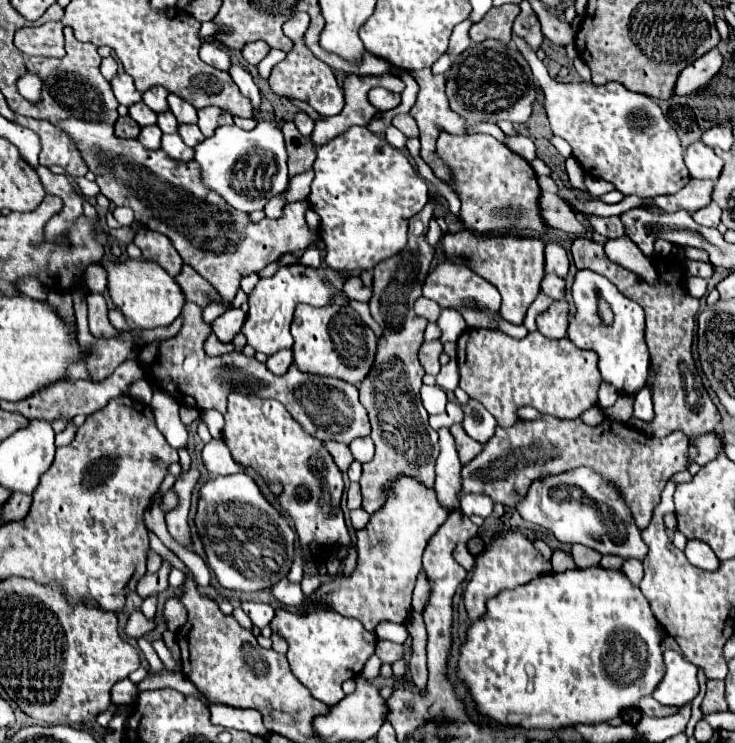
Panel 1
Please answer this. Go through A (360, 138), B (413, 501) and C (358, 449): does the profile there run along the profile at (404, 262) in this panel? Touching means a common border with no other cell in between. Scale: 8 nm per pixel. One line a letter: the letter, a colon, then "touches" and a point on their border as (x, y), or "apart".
A: touches (407, 235)
B: touches (391, 484)
C: touches (374, 449)

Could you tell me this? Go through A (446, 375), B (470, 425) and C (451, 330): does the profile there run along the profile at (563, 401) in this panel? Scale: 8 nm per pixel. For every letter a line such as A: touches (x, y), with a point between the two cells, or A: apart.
A: touches (458, 371)
B: touches (486, 409)
C: touches (460, 334)

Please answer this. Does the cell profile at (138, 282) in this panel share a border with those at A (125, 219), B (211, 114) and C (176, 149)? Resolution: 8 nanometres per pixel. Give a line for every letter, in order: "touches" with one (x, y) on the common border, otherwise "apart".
A: apart
B: apart
C: apart

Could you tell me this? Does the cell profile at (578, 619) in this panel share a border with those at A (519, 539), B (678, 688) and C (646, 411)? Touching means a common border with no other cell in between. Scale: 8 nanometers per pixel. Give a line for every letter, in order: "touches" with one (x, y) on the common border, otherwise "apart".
A: touches (507, 589)
B: touches (663, 671)
C: apart

